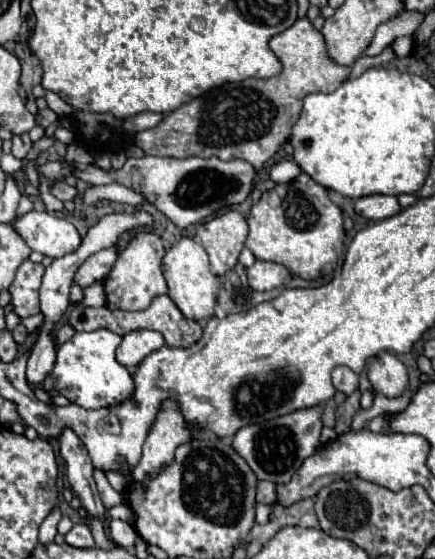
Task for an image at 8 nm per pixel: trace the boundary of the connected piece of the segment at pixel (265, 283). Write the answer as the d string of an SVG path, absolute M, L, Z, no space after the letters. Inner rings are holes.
M256 260L256 264L252 268L248 268L248 284L258 290L258 292L264 292L264 290L272 290L272 288L278 288L282 286L284 278L288 276L290 272L276 264L276 262L260 262Z

